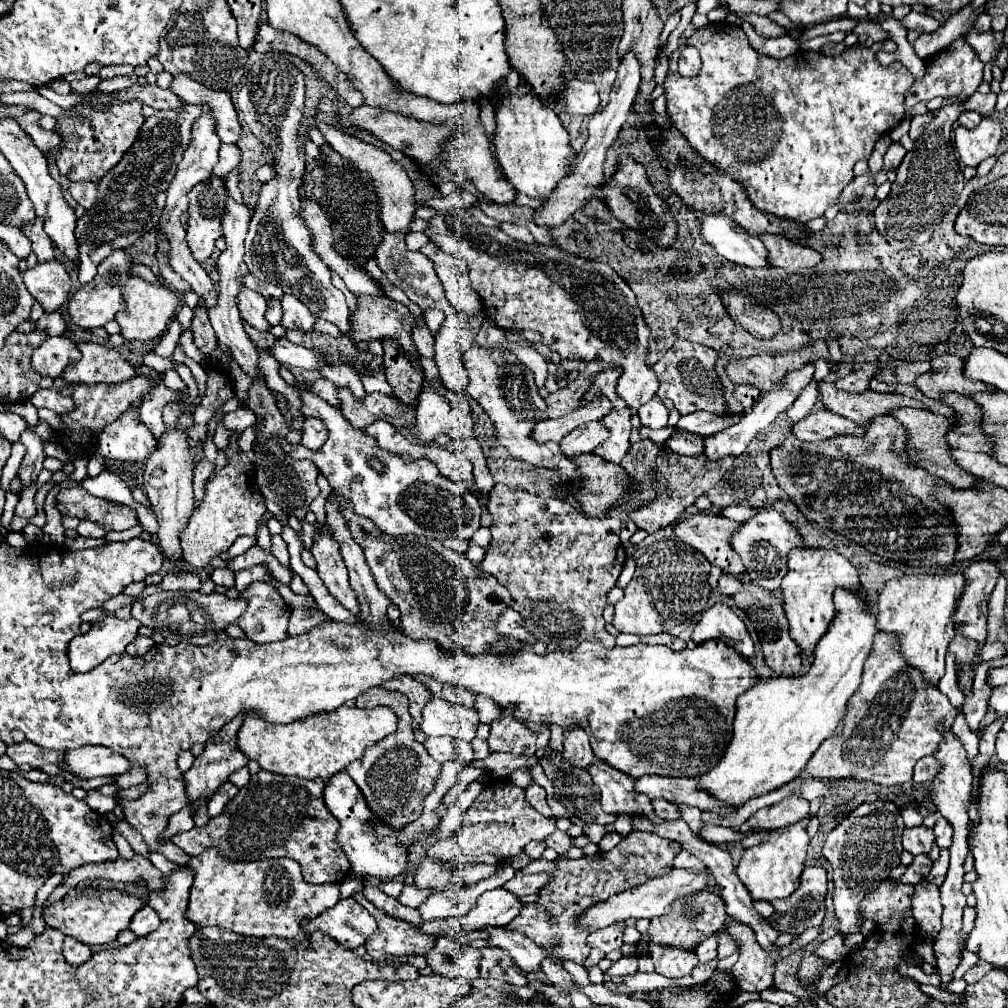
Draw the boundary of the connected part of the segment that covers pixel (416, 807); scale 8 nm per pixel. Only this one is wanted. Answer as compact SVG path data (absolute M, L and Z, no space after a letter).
M374 687L362 693L362 697L356 699L356 707L390 707L398 717L398 731L388 735L386 739L378 741L370 749L366 749L364 757L350 763L346 767L346 773L356 781L360 787L370 811L380 819L382 823L390 825L392 829L404 829L412 821L416 821L422 815L424 799L434 789L436 779L440 775L442 765L434 761L426 747L422 743L414 741L412 731L412 717L408 713L408 701L398 691L386 691L384 687Z

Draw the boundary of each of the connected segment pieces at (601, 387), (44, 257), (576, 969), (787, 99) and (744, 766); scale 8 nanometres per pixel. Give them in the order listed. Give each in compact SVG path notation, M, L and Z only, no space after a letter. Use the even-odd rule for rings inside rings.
M606 367L600 373L596 373L596 377L592 379L590 389L586 391L586 395L580 399L580 405L586 405L592 399L598 397L606 397L612 403L612 409L624 409L626 403L616 395L616 381L622 375L622 367Z
M34 221L34 225L30 225L30 229L26 229L24 233L30 241L32 241L32 253L38 257L38 261L52 261L54 259L54 245L50 241L50 237L46 237L44 229L42 229L42 221Z
M564 961L564 967L566 967L566 971L574 977L574 981L576 981L578 987L590 985L590 981L588 981L588 973L586 973L586 969L584 969L582 965L574 965L572 961Z
M708 23L706 27L696 29L696 33L686 39L686 45L700 51L702 71L696 77L686 79L678 73L680 51L670 55L670 77L664 81L670 125L686 137L690 147L704 161L738 181L756 209L798 223L816 219L824 215L828 207L838 203L842 189L854 177L854 163L868 159L876 141L902 123L906 111L904 93L914 83L912 73L902 67L900 61L882 67L872 59L870 71L870 49L862 49L860 43L838 57L800 49L790 57L772 59L754 51L738 25ZM858 69L868 71L860 77Z
M838 591L834 597L838 615L830 625L828 633L818 641L814 649L812 667L802 677L770 677L744 691L736 701L736 717L732 739L722 755L722 759L702 777L696 779L696 789L706 791L708 795L720 799L728 807L740 807L746 801L766 795L786 783L790 783L804 765L810 761L814 751L834 733L838 721L846 713L846 703L852 697L854 689L858 689L858 681L862 679L862 667L872 649L872 639L878 633L876 627L876 611L862 597L846 591Z

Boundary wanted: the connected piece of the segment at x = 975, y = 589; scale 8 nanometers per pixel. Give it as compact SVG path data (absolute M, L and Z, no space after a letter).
M974 561L964 569L968 583L956 601L954 629L964 639L978 643L978 649L986 641L986 617L988 617L988 599L998 581L998 567L990 561Z

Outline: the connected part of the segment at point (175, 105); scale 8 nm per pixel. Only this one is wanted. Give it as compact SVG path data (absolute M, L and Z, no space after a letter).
M132 85L130 89L124 89L120 93L114 93L114 101L112 103L118 103L118 101L130 101L130 99L140 99L144 101L146 105L162 111L162 109L180 109L184 107L184 101L170 89L162 89L158 85Z

